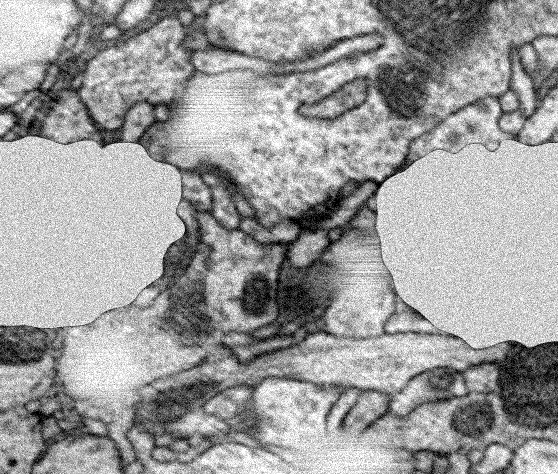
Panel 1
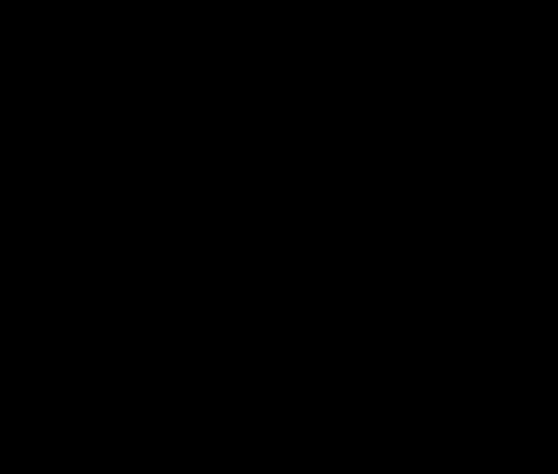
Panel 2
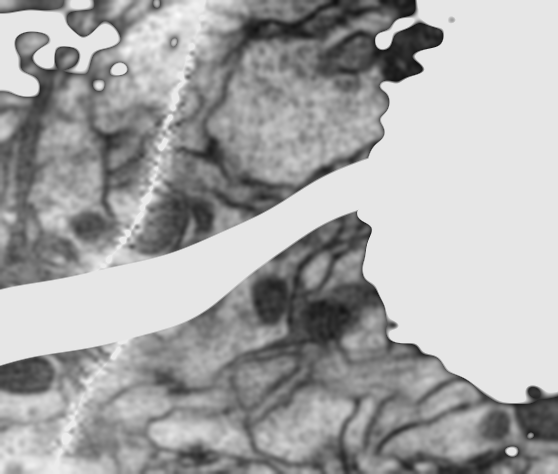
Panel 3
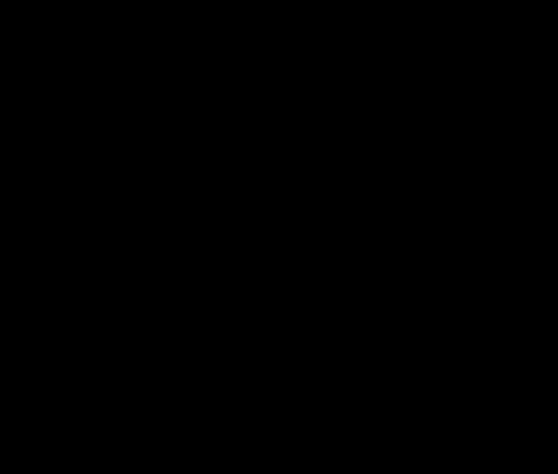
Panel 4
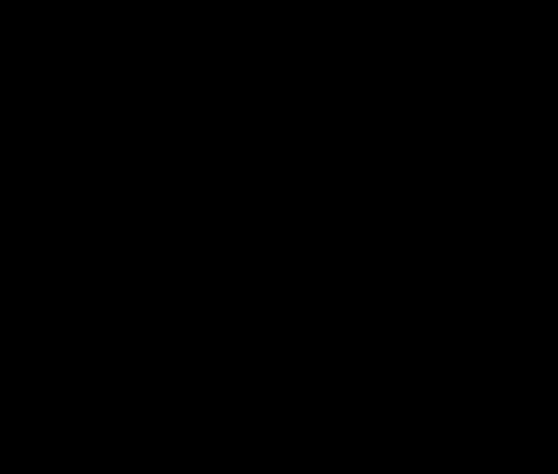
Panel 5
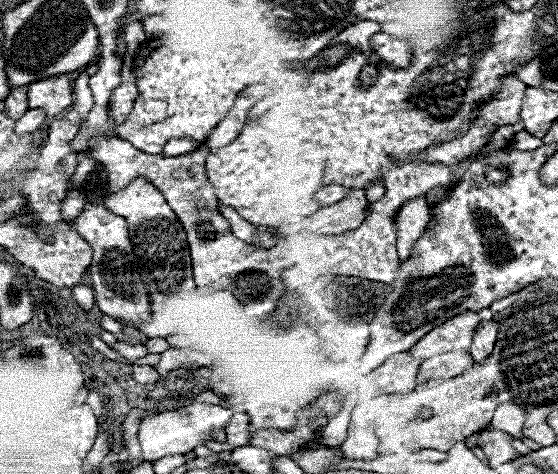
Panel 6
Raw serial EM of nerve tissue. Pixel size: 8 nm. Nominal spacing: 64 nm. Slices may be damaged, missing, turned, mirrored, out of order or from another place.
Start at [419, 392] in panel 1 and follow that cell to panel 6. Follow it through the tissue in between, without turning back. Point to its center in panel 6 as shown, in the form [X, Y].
[440, 367]

